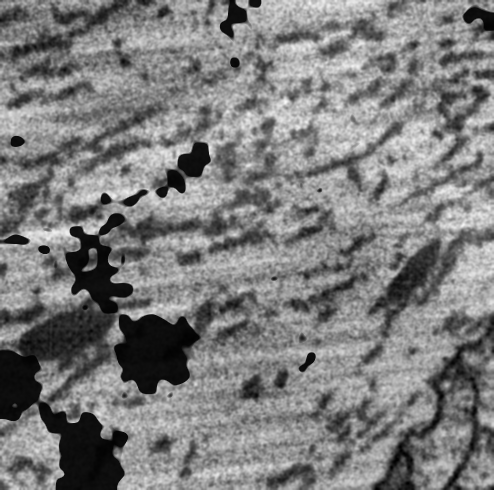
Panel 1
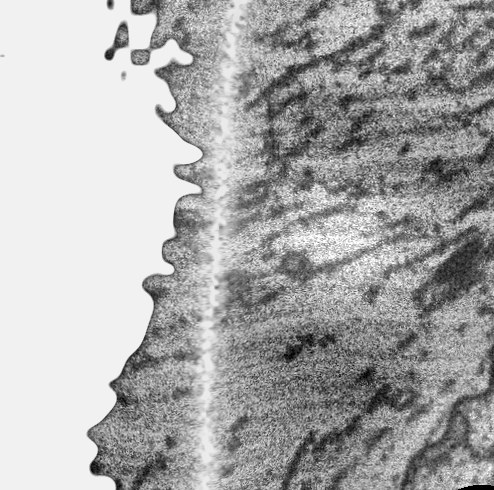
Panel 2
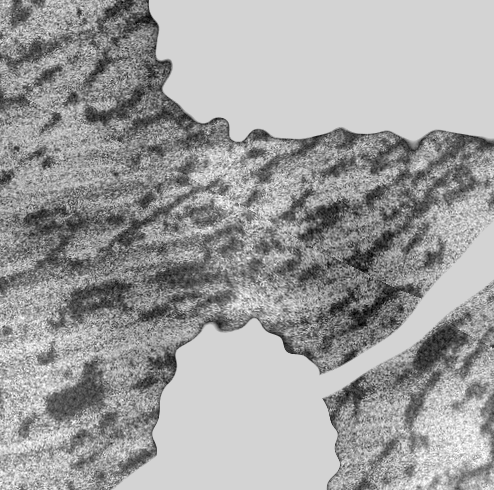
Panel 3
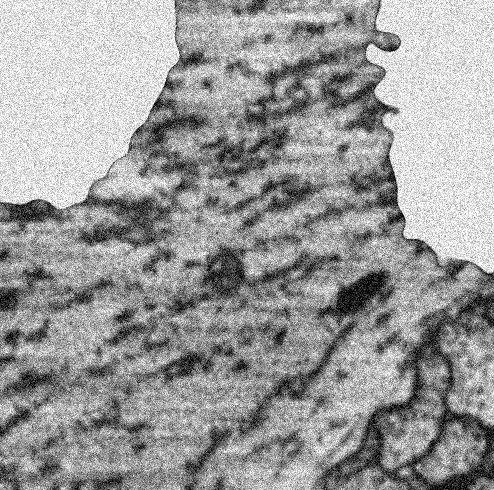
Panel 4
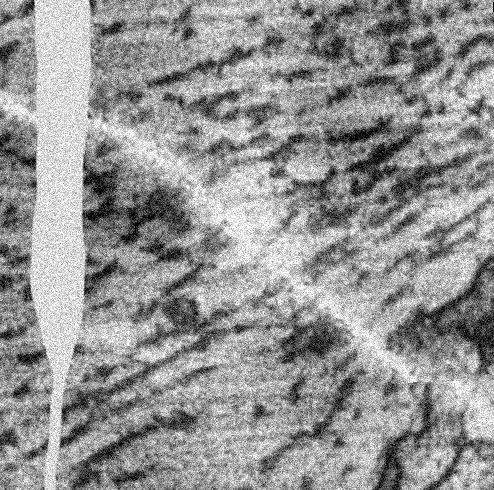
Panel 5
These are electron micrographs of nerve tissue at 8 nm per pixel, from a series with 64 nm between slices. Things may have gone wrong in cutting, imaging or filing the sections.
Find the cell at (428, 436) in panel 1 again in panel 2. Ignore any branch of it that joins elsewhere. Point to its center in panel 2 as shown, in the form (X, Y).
(492, 418)

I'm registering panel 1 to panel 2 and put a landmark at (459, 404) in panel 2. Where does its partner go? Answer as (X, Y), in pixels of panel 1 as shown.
(402, 441)

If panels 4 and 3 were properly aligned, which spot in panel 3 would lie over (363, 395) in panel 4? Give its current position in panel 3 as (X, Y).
(443, 462)

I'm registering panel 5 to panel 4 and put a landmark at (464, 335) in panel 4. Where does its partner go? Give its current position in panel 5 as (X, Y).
(418, 350)

